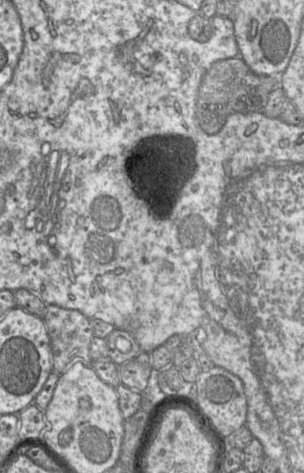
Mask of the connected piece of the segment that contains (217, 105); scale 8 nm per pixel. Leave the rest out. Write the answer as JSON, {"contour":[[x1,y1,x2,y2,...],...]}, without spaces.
{"contour":[[239,56,216,61,203,76,197,95,197,121,200,128,206,133,214,133,224,124,228,116,235,113,262,113,269,94,277,87,276,77,260,75,250,69,245,61]]}

